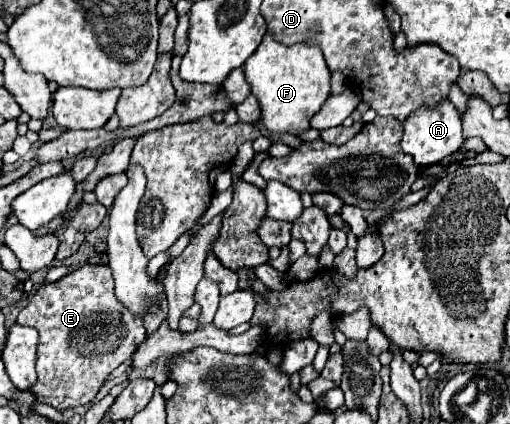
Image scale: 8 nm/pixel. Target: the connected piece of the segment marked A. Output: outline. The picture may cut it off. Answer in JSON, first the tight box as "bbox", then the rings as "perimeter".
{"bbox":[401,100,465,168],"perimeter":[[[449,100],[437,106],[437,110],[419,110],[417,114],[413,114],[413,118],[409,118],[409,122],[403,122],[403,130],[405,130],[403,142],[401,142],[403,152],[411,154],[413,162],[419,168],[441,164],[447,156],[455,154],[465,140],[461,132],[461,116]]]}

